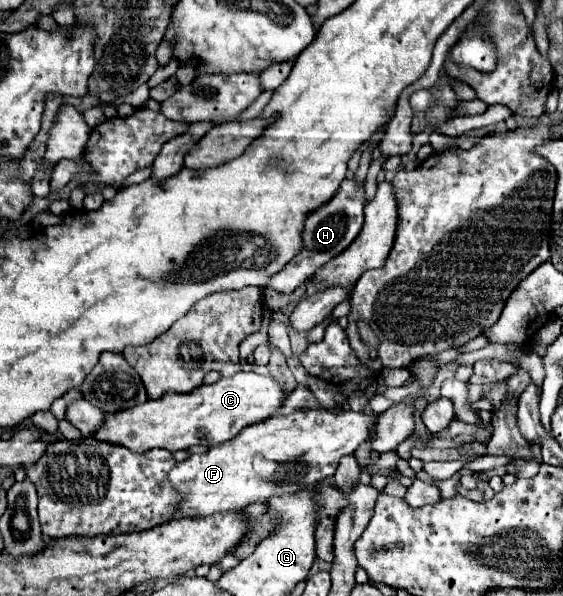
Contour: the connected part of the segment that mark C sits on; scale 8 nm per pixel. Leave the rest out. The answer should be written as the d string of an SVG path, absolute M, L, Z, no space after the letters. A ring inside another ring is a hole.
M237 372L231 378L219 378L215 384L199 386L187 394L165 392L159 400L147 400L135 408L105 414L103 424L93 436L99 442L119 444L139 454L151 448L177 452L195 444L215 446L231 440L245 426L265 420L283 404L283 396L285 390L277 380L253 372Z

